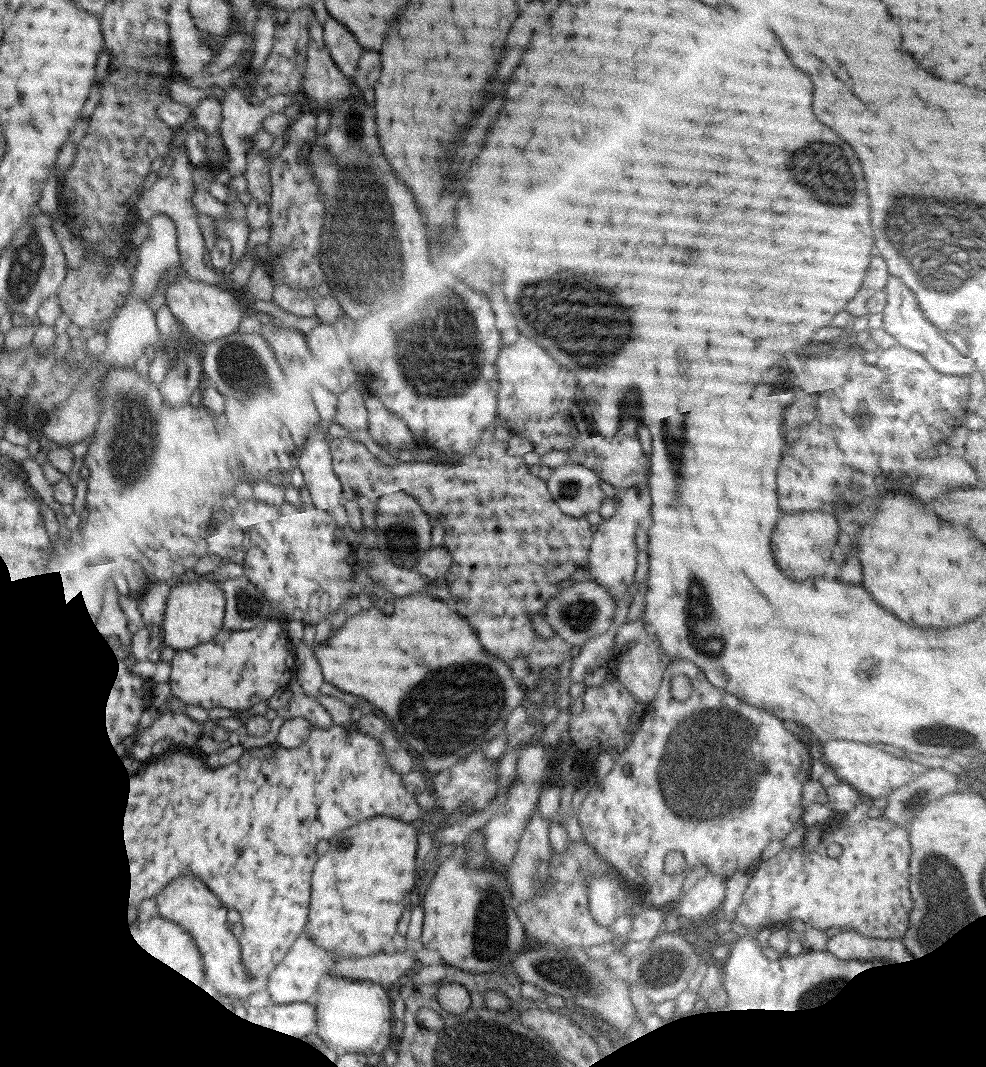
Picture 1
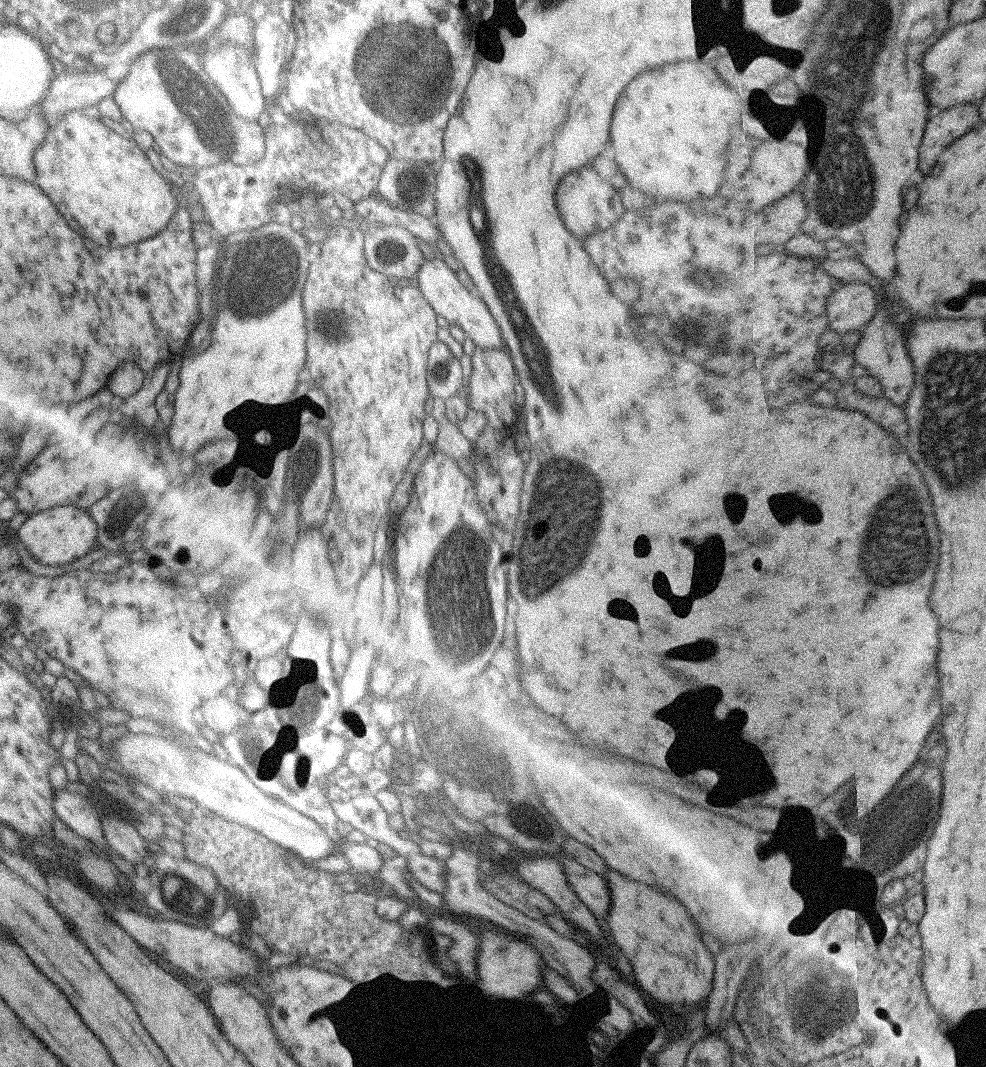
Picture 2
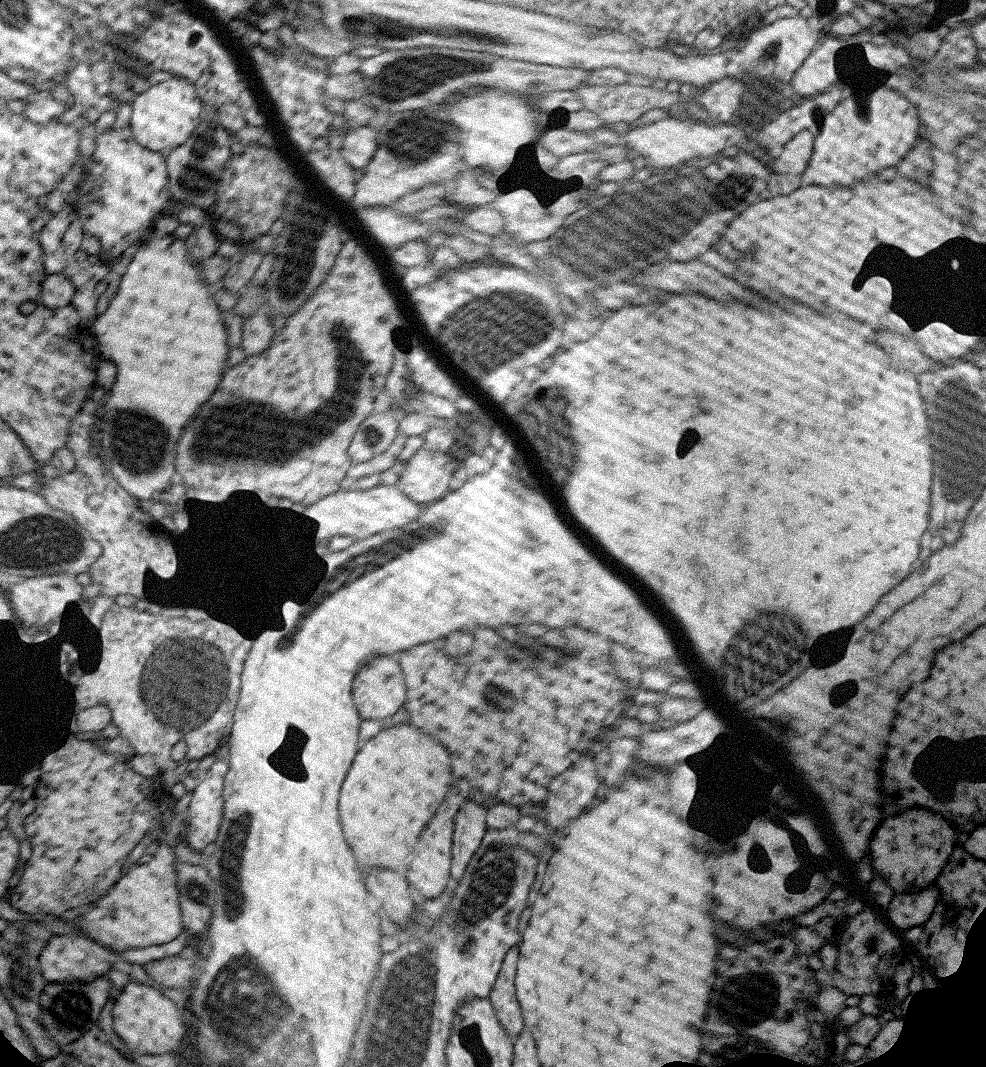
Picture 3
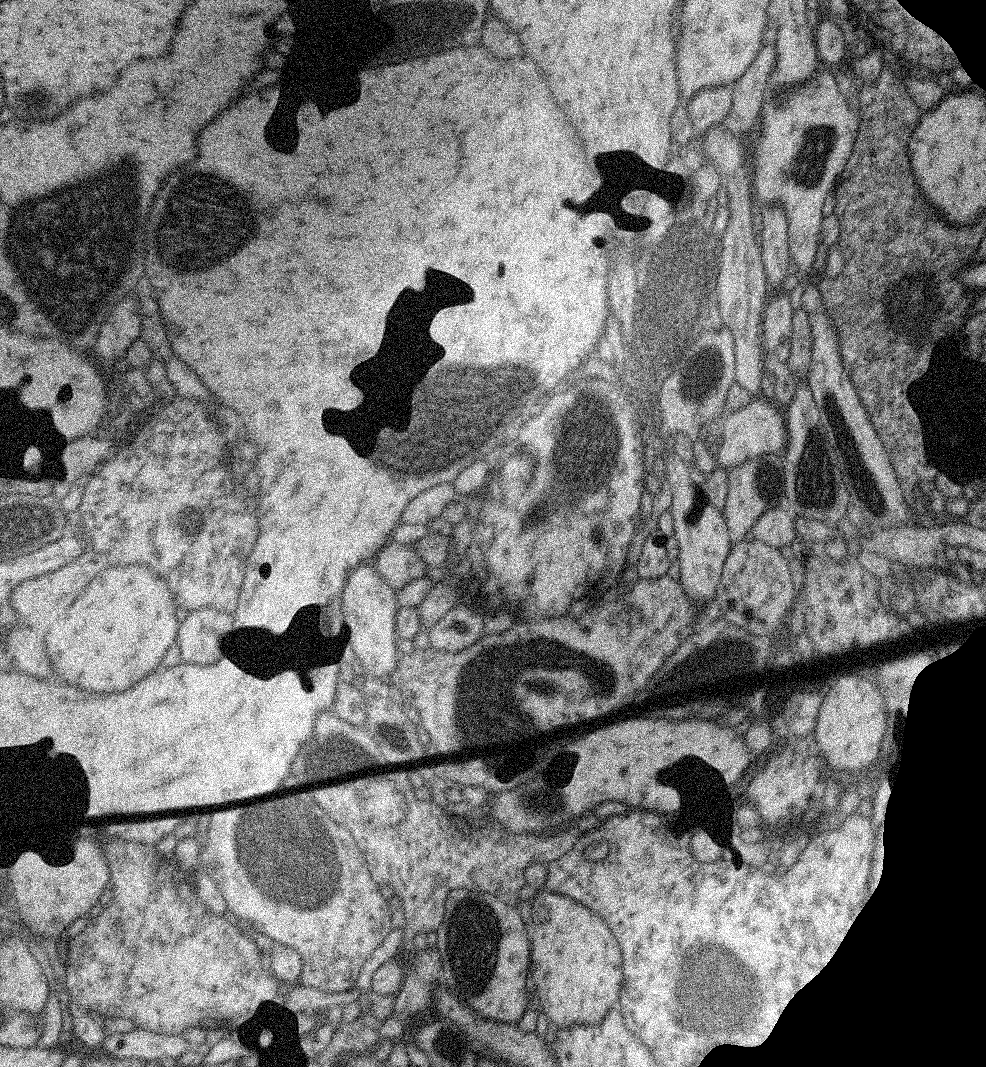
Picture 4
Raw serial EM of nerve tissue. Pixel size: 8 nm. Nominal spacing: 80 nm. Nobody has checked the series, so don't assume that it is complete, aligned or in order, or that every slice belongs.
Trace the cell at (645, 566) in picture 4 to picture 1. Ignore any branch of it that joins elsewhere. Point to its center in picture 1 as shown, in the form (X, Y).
(349, 412)

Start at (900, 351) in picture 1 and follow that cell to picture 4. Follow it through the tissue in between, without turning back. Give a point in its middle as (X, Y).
(86, 454)

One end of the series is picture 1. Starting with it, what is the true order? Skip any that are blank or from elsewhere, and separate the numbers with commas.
1, 2, 3, 4

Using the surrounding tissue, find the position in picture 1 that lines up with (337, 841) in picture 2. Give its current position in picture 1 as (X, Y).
(185, 215)

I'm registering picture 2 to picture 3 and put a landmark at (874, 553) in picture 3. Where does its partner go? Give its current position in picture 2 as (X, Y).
(905, 689)

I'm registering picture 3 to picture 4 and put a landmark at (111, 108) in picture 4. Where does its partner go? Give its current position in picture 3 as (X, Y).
(873, 703)

